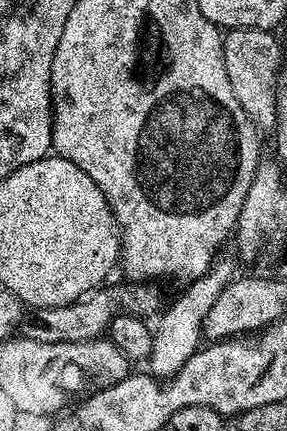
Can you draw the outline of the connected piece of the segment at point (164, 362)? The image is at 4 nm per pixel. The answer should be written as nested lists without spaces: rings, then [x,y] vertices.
[[[217,256],[206,271],[206,275],[202,275],[197,281],[191,282],[185,288],[188,290],[169,309],[167,306],[159,314],[158,320],[160,322],[154,325],[152,335],[152,354],[146,362],[147,372],[151,376],[157,379],[172,377],[183,367],[186,359],[193,357],[197,349],[201,348],[206,315],[210,315],[210,307],[214,307],[218,295],[222,295],[222,291],[234,280],[234,274],[237,272],[237,270],[235,271],[237,262],[235,260],[232,262],[230,258],[224,256]]]

